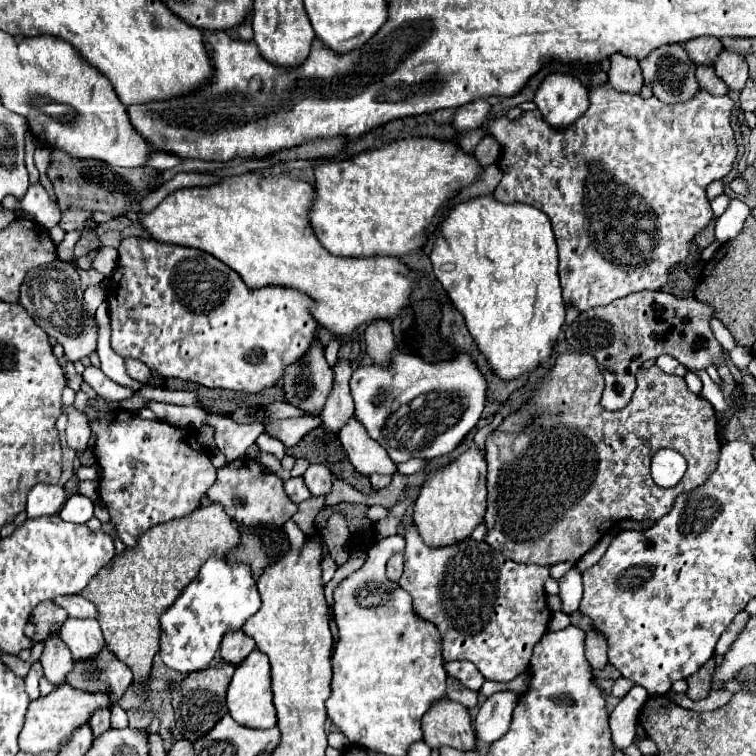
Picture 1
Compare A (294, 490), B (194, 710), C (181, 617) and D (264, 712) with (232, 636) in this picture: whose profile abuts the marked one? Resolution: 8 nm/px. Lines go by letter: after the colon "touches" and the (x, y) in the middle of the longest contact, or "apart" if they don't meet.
A: apart
B: touches (228, 662)
C: touches (224, 634)
D: touches (245, 657)

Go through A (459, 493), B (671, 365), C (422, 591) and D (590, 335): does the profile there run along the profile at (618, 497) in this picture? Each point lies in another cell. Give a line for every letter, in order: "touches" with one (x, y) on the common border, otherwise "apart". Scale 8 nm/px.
A: touches (486, 487)
B: touches (666, 372)
C: touches (514, 560)
D: touches (604, 383)

